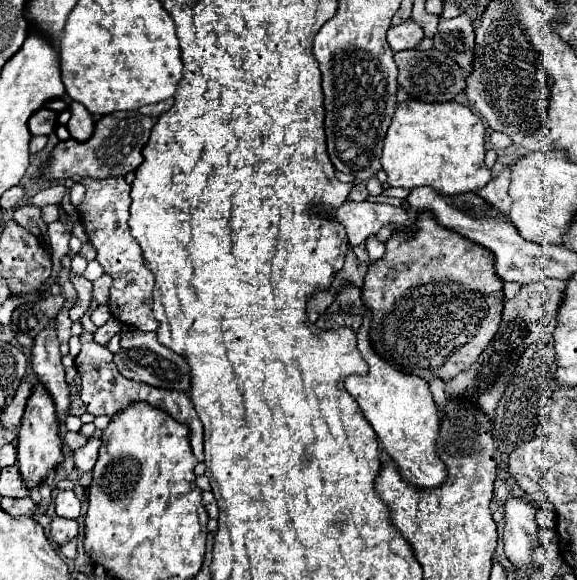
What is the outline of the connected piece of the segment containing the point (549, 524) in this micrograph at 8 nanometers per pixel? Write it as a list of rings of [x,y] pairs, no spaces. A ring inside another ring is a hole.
[[[538,509],[535,520],[540,528],[555,529],[557,524],[556,514],[552,511]]]

